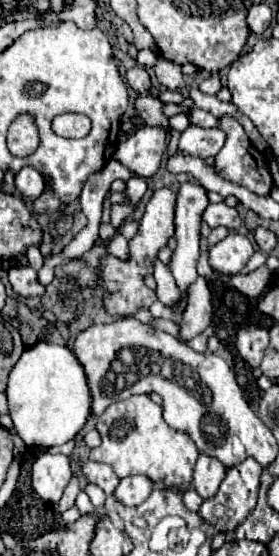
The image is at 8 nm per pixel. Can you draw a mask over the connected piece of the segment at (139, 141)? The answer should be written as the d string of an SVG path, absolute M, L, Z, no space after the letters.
M176 114L168 118L166 126L142 126L126 142L118 144L114 158L128 166L136 176L150 178L156 174L162 162L162 154L168 146L168 130L186 130L186 114Z

